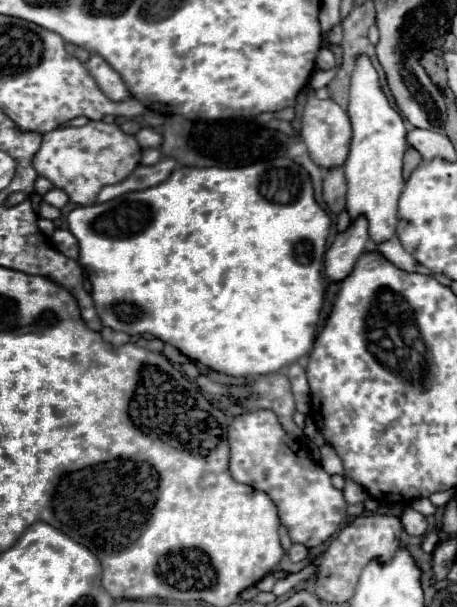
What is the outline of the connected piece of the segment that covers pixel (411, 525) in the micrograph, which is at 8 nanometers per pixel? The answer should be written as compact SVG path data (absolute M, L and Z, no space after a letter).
M412 507L404 509L404 513L402 513L402 525L408 531L408 535L426 535L426 529L428 529L426 517L420 515L418 511L414 511Z

